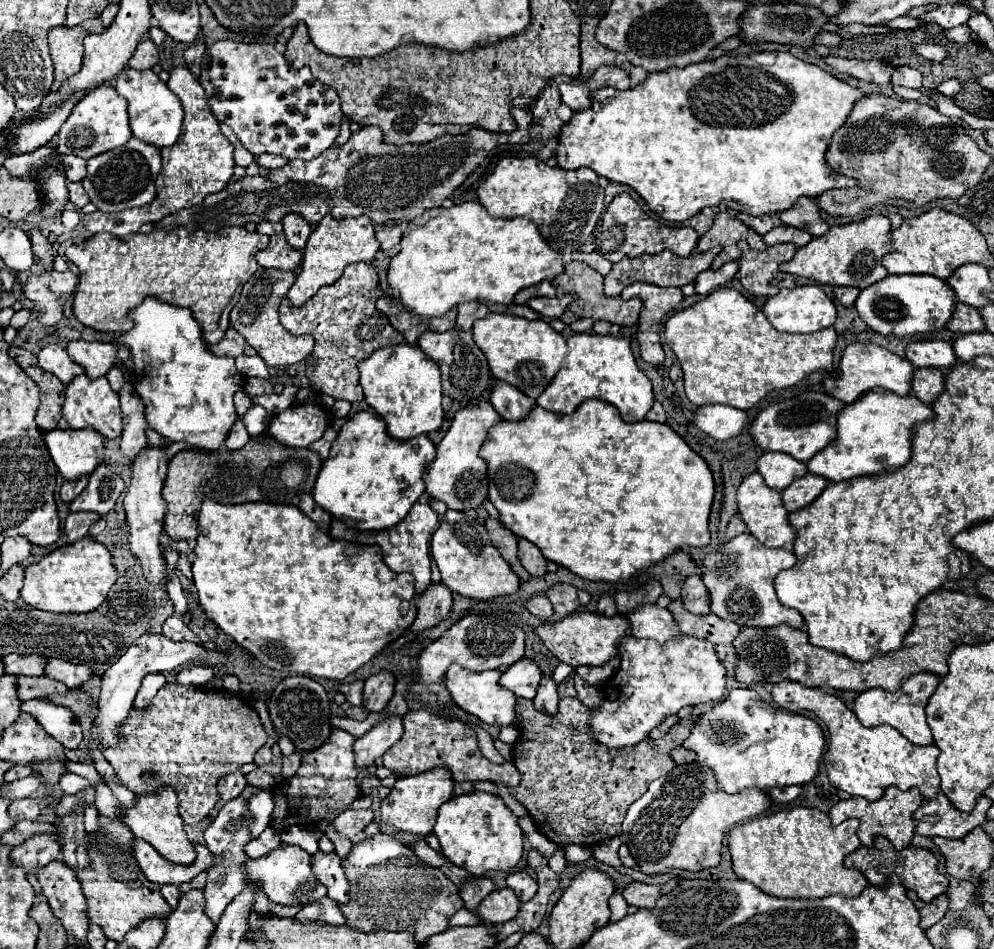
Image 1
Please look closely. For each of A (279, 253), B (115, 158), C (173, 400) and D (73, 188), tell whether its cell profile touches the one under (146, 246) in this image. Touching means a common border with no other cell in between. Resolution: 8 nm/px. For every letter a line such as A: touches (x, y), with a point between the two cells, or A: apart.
A: touches (260, 250)
B: apart
C: touches (169, 304)
D: apart

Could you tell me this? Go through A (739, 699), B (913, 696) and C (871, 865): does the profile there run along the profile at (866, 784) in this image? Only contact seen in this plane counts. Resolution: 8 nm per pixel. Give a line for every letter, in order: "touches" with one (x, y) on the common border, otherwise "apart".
A: touches (783, 708)
B: touches (889, 726)
C: apart

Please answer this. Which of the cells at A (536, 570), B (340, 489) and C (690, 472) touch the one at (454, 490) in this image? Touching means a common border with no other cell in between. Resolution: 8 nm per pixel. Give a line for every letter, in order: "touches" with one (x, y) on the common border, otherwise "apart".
A: apart
B: touches (426, 469)
C: touches (484, 460)

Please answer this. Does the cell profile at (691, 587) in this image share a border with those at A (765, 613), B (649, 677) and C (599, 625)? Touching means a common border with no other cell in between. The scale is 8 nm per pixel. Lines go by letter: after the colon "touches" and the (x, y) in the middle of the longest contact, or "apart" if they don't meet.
A: touches (707, 592)
B: apart
C: apart

